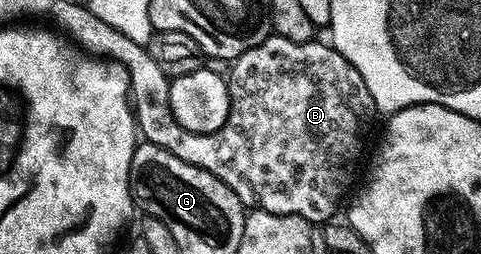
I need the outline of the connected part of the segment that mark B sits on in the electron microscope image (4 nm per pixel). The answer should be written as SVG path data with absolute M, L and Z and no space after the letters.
M271 35L268 39L264 39L264 43L244 51L239 57L235 57L229 66L229 69L231 68L230 73L228 72L228 84L230 86L228 119L224 123L224 127L220 127L215 133L207 134L189 133L186 129L178 126L178 122L174 120L172 115L172 103L170 102L171 78L166 77L164 71L160 71L160 67L156 67L152 55L149 51L146 51L142 58L132 59L125 65L130 76L130 99L137 132L156 147L174 153L176 159L184 159L184 163L192 163L192 167L200 167L204 171L216 175L229 189L234 190L243 202L250 203L250 200L254 200L253 204L259 209L272 211L273 213L283 213L284 215L300 215L311 223L325 223L331 220L337 214L334 212L337 211L342 196L349 191L350 184L354 181L354 172L357 171L358 160L362 157L362 124L369 119L370 113L375 112L375 107L368 87L364 87L364 79L360 79L360 71L356 71L356 67L352 67L352 63L348 63L348 59L344 59L344 55L340 55L333 44L325 43L326 45L321 45L318 41L318 39L313 39L306 42L293 42L291 39Z

